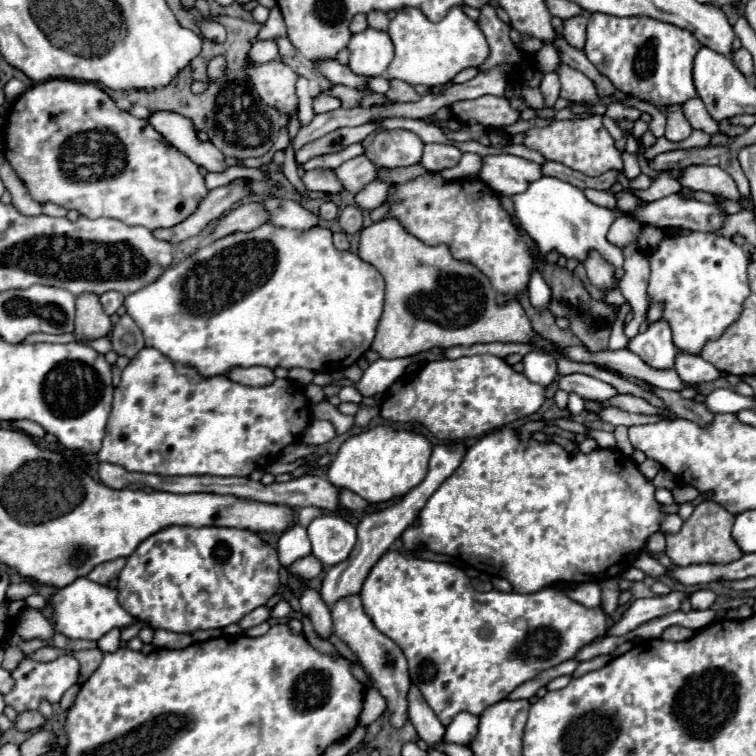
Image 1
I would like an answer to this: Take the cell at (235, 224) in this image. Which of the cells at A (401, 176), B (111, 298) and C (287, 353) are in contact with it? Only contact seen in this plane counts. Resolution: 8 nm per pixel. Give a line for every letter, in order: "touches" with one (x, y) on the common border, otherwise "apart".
A: apart
B: apart
C: touches (239, 231)

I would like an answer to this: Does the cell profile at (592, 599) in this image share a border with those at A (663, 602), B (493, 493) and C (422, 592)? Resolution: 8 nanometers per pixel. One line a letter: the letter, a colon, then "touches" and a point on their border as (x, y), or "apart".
A: apart
B: touches (582, 583)
C: touches (578, 601)

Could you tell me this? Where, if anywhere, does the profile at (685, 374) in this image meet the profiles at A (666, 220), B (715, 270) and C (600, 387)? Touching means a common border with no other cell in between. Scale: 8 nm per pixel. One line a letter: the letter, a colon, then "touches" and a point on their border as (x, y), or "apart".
A: apart
B: touches (689, 353)
C: apart

